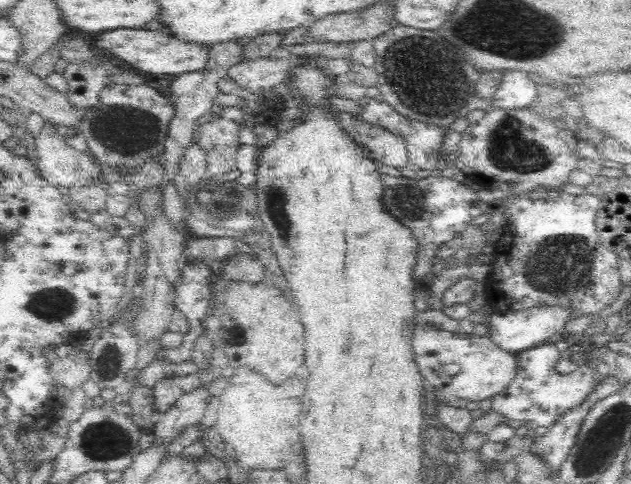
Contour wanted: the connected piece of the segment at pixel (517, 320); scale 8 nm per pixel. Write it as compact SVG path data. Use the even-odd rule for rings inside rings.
M536 308L506 314L492 313L486 321L487 337L504 353L517 356L523 351L558 338L562 334L564 325L568 322L563 311L560 308Z

